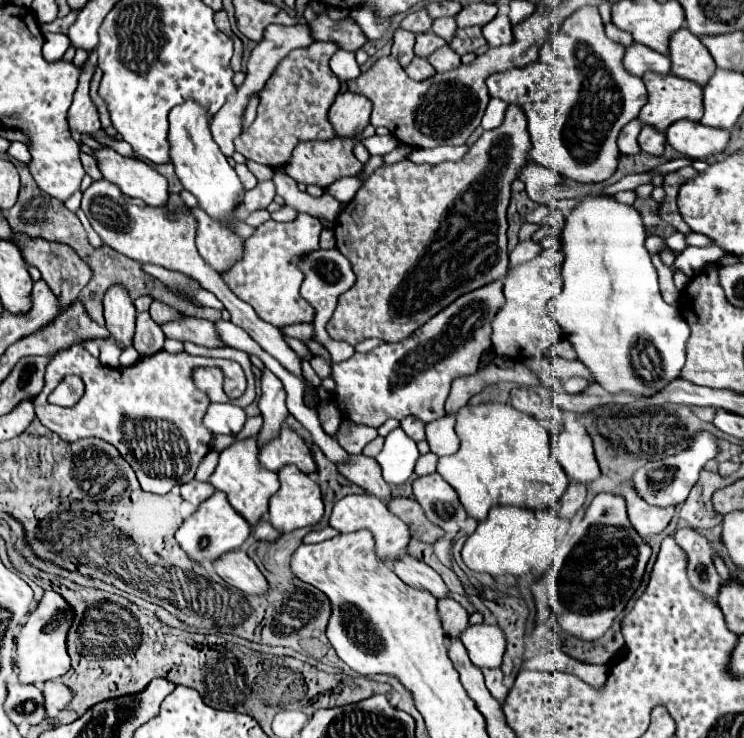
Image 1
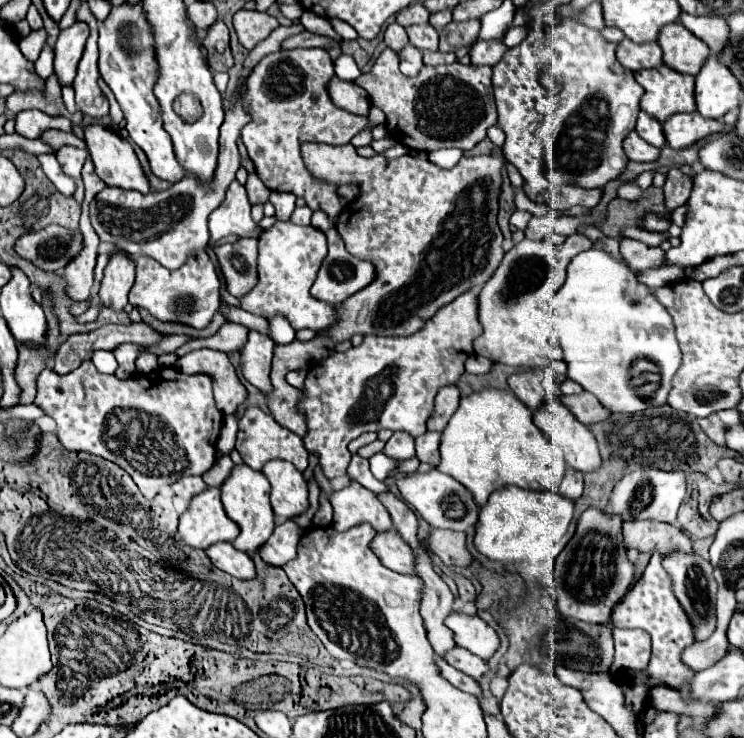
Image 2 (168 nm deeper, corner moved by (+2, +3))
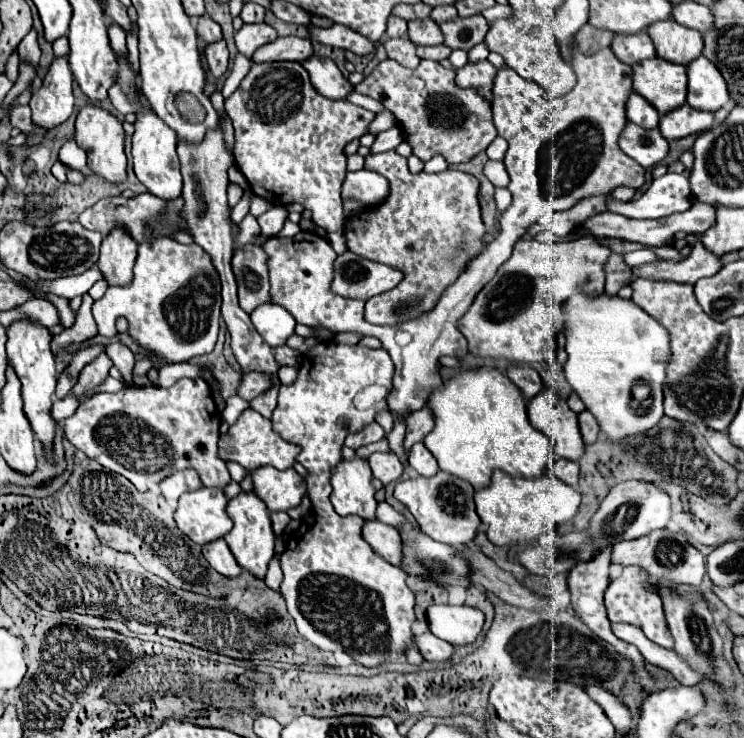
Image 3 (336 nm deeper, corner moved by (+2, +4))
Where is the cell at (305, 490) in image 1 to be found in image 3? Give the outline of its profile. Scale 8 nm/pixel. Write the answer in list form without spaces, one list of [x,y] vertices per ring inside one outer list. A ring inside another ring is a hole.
[[[260,467],[250,473],[254,493],[266,503],[268,511],[288,511],[298,507],[306,495],[306,481],[294,471],[278,471],[274,467]]]

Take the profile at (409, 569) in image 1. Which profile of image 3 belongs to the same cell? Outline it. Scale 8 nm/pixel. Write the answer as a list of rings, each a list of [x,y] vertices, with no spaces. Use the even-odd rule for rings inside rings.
[[[378,519],[366,521],[362,527],[362,537],[390,565],[400,565],[402,539],[398,537],[398,531],[394,527],[380,523]]]

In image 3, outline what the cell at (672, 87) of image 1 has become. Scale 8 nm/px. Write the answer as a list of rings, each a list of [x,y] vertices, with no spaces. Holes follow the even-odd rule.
[[[662,57],[644,59],[632,65],[634,91],[640,93],[660,115],[686,103],[686,67]]]

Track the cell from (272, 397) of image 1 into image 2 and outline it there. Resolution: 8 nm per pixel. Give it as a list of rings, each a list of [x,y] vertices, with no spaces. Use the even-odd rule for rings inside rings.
[[[250,330],[248,342],[240,350],[244,378],[256,388],[260,388],[264,394],[272,390],[272,382],[270,382],[272,356],[274,356],[272,352],[274,352],[274,342],[256,330]]]

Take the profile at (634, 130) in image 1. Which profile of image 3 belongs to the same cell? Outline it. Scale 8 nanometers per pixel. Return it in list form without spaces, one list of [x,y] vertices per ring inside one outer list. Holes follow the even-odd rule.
[[[632,121],[626,123],[618,147],[622,153],[626,153],[630,159],[640,163],[644,169],[654,167],[668,155],[668,141],[662,137],[660,129],[644,129],[640,125],[634,125]]]

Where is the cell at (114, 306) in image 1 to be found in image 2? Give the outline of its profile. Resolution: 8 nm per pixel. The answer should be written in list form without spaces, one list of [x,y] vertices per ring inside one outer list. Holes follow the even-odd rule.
[[[122,254],[110,256],[110,262],[104,270],[104,278],[100,282],[100,302],[114,310],[122,312],[128,304],[128,292],[134,284],[134,262],[124,258]]]

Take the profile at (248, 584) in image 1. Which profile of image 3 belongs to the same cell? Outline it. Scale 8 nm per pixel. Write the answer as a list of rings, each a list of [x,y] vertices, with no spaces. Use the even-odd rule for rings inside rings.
[[[216,539],[216,541],[202,545],[202,555],[224,577],[238,577],[242,573],[240,565],[236,565],[234,555],[230,553],[224,539]]]

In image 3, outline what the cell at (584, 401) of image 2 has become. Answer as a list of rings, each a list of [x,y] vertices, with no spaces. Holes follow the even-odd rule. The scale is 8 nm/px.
[[[584,411],[584,413],[578,415],[578,423],[580,423],[580,433],[582,433],[584,443],[586,445],[596,443],[600,429],[598,429],[598,423],[594,421],[594,415],[590,411]]]

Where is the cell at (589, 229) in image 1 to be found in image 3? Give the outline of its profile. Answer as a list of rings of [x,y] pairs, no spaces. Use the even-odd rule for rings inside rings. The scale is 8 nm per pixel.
[[[578,293],[564,305],[566,313],[566,351],[568,361],[564,375],[586,409],[596,417],[600,431],[610,443],[620,443],[630,435],[650,431],[664,415],[662,383],[670,359],[670,345],[664,327],[632,301],[620,297],[588,297]],[[646,381],[650,385],[652,405],[644,417],[638,417],[630,407],[632,385]]]

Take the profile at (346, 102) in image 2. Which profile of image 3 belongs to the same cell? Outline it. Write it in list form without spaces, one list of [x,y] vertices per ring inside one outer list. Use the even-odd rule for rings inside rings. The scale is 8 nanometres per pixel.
[[[312,55],[306,61],[302,61],[302,65],[308,71],[314,89],[318,89],[320,95],[328,99],[346,99],[346,95],[352,91],[352,85],[340,73],[332,59]]]

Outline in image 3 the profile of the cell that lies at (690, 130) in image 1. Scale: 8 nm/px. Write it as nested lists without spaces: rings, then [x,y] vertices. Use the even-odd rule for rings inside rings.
[[[682,105],[670,113],[666,113],[658,127],[662,131],[662,135],[672,141],[672,139],[682,139],[682,137],[688,137],[688,135],[694,135],[694,133],[702,133],[702,131],[708,131],[714,123],[714,115],[708,113],[708,111],[698,111],[698,109],[692,109],[690,105]]]

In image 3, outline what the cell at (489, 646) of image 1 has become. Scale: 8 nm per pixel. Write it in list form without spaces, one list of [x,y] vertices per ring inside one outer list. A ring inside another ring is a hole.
[[[430,605],[426,609],[428,629],[450,645],[472,643],[484,625],[484,613],[474,607],[452,607],[452,605]]]

